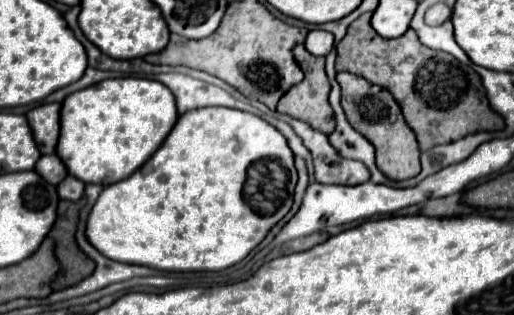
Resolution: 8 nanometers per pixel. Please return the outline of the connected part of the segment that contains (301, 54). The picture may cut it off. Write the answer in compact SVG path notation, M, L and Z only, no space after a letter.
M295 46L293 50L293 56L297 60L297 64L301 66L301 70L305 72L305 80L299 82L297 86L293 86L293 90L289 90L281 102L277 104L277 112L281 114L289 114L293 118L301 118L303 122L307 122L309 126L313 126L315 130L323 132L323 134L331 134L335 130L335 118L333 118L333 110L329 106L329 80L327 80L327 74L325 74L325 58L321 56L313 56L305 50L305 46Z

